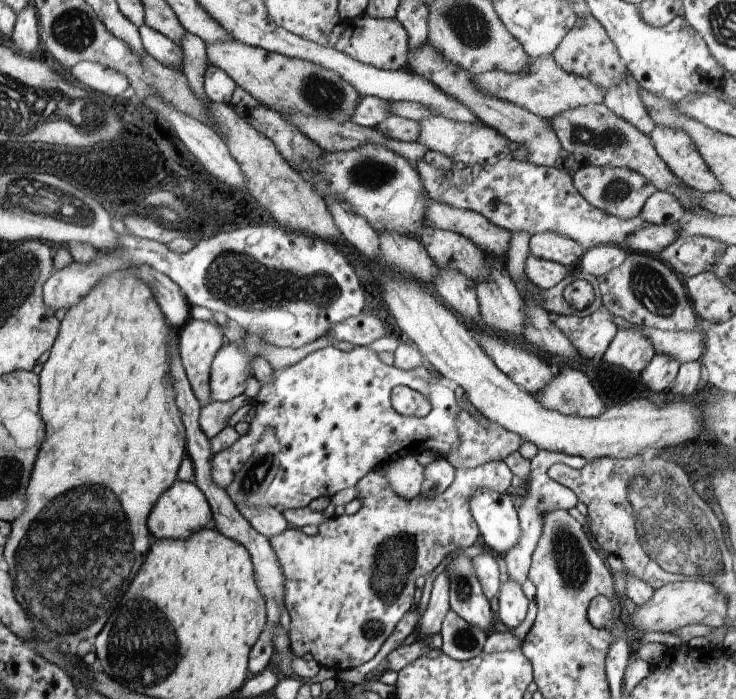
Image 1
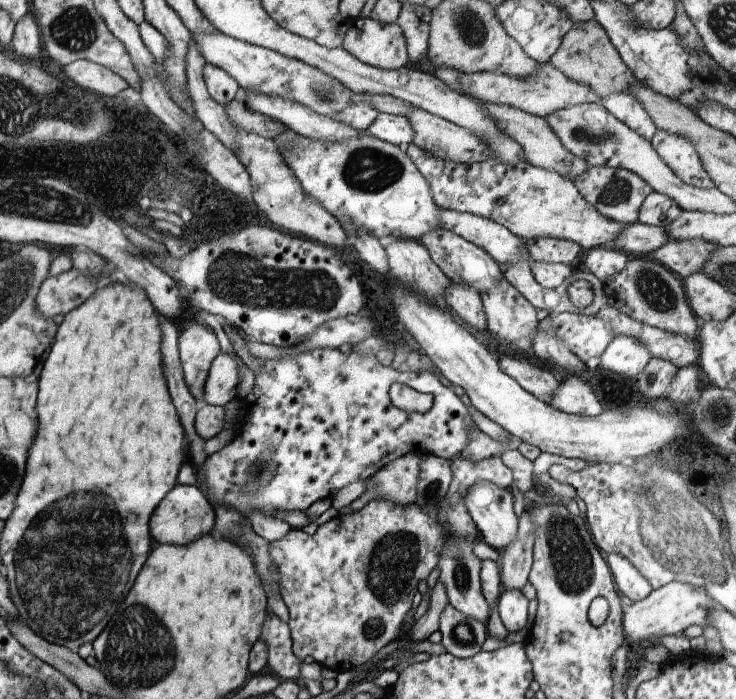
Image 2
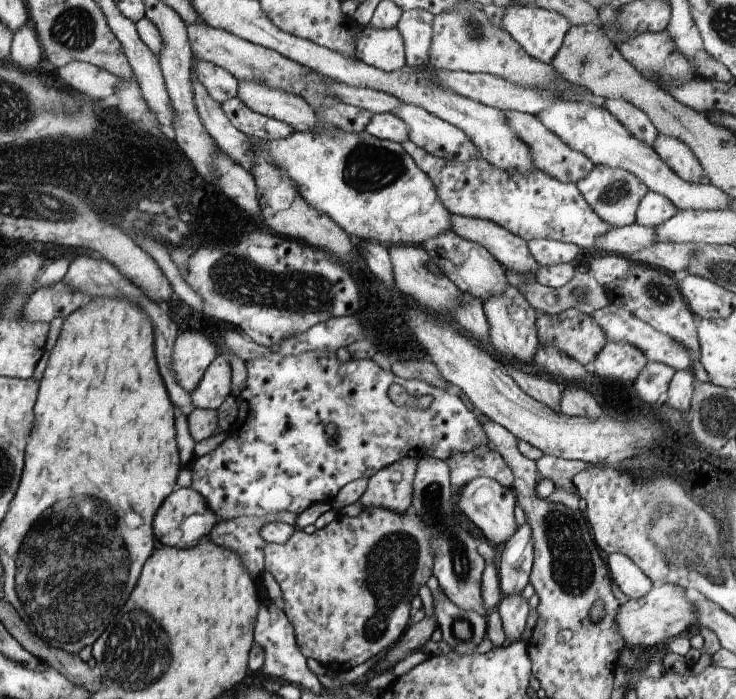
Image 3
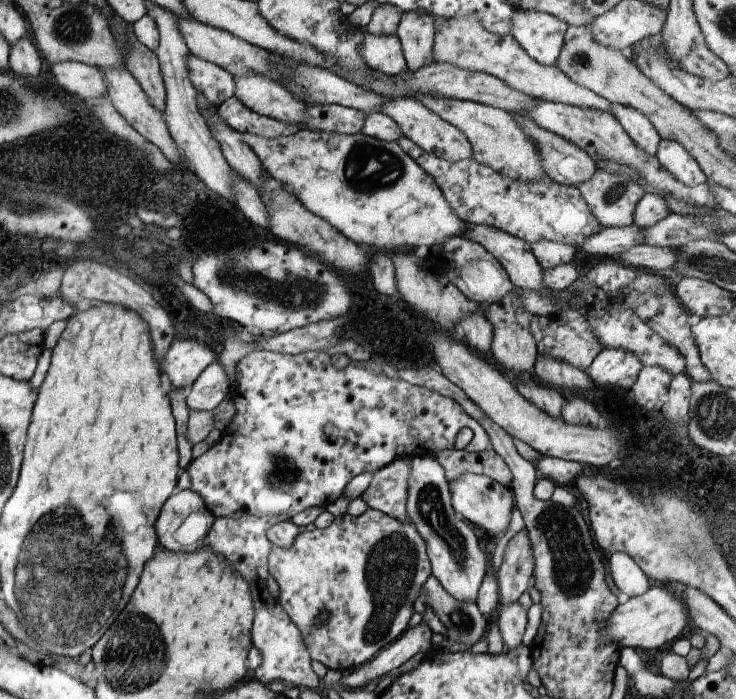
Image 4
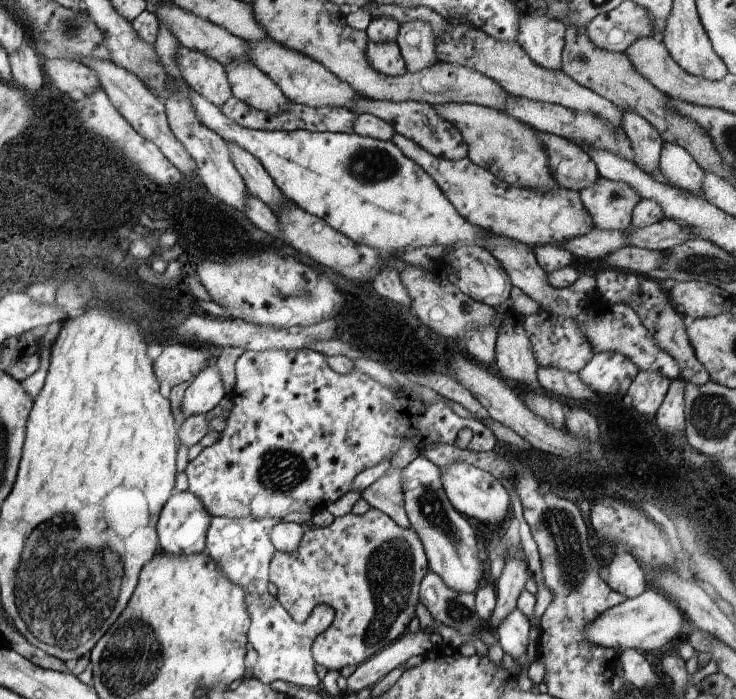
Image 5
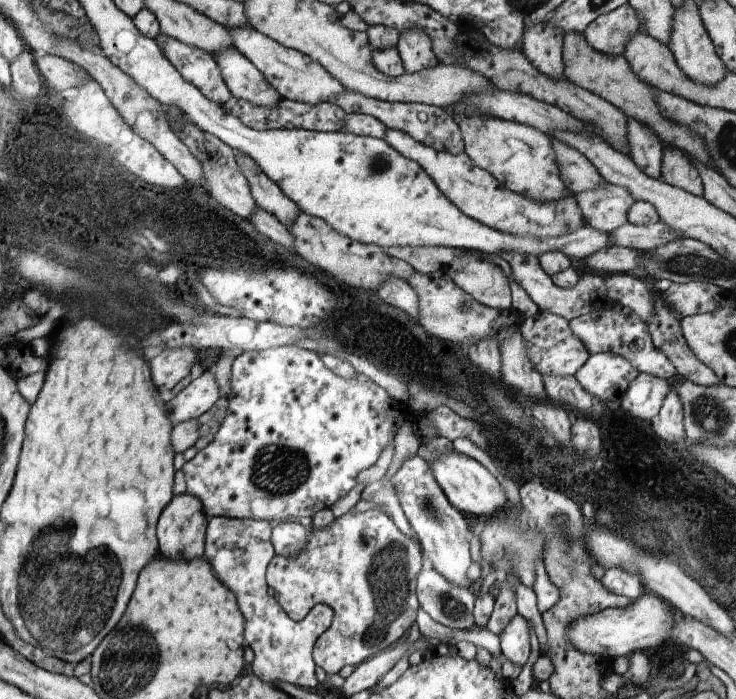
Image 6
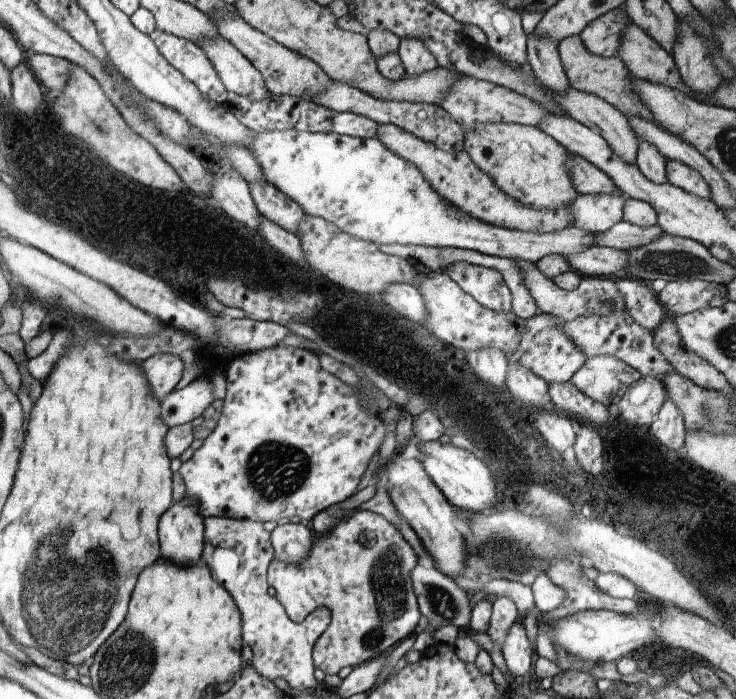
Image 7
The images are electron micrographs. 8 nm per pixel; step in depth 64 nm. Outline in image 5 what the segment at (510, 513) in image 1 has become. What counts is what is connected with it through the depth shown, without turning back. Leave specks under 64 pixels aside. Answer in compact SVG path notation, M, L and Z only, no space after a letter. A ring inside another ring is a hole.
M454 463L444 467L443 471L447 472L443 475L445 491L449 499L453 501L454 508L457 508L457 511L464 516L480 520L487 527L500 528L500 522L506 518L510 510L510 496L506 488L500 484L500 480L496 480L495 476L468 463Z

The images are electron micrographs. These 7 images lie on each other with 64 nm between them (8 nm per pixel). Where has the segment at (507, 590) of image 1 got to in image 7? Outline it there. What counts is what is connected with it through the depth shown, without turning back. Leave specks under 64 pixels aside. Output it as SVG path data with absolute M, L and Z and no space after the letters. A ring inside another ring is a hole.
M514 622L513 626L509 628L501 650L507 667L514 674L514 678L525 677L529 674L532 659L536 654L532 650L532 644L526 637L526 629L521 622Z

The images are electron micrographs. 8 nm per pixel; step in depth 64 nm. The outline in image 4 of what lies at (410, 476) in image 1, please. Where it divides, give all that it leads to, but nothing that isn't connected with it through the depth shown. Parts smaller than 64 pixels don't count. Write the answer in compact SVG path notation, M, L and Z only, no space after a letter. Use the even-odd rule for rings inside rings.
M396 460L373 474L372 480L361 498L370 509L408 520L407 498L411 462Z

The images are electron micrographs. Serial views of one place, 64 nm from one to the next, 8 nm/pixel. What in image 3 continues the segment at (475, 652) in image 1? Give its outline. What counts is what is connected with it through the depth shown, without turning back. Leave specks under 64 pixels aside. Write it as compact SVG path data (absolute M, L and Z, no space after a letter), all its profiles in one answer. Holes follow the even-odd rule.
M432 575L427 586L434 597L434 612L442 638L452 652L471 655L486 636L487 617L480 613L462 610L440 588L438 579Z

